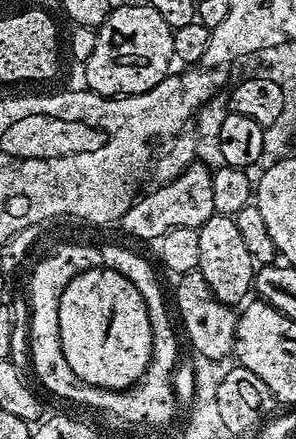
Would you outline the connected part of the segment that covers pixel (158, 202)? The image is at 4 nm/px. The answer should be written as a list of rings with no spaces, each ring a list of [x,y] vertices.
[[[194,160],[174,180],[158,183],[154,192],[146,196],[138,195],[133,205],[123,214],[119,227],[137,240],[160,241],[169,231],[179,227],[199,229],[209,218],[215,215],[213,206],[213,172],[200,160]]]

